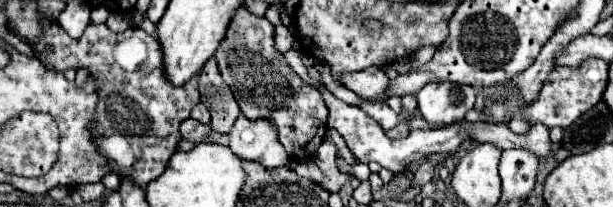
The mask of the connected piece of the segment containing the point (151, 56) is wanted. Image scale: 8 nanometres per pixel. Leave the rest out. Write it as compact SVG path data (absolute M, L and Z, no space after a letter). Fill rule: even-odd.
M43 20L43 26L47 28L45 36L31 44L37 58L53 70L91 70L91 76L99 80L99 106L95 124L91 126L93 138L99 144L103 138L113 134L125 136L135 154L133 180L137 186L145 188L167 168L177 142L181 140L179 124L191 114L193 106L201 102L199 74L195 74L183 86L171 84L163 68L163 52L159 40L137 26L115 34L105 24L91 24L77 40L71 38L57 22Z

